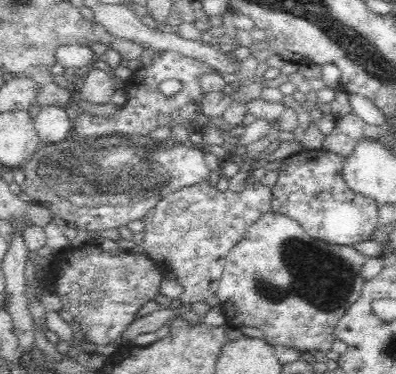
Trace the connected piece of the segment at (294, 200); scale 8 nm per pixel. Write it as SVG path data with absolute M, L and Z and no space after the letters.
M320 149L310 152L300 152L287 158L280 168L279 178L273 187L271 197L271 212L279 213L291 217L299 223L313 239L324 241L331 244L355 245L361 241L367 241L378 228L378 212L380 206L377 206L371 199L357 195L349 190L346 185L343 169L346 159L341 155L336 155L331 151Z

